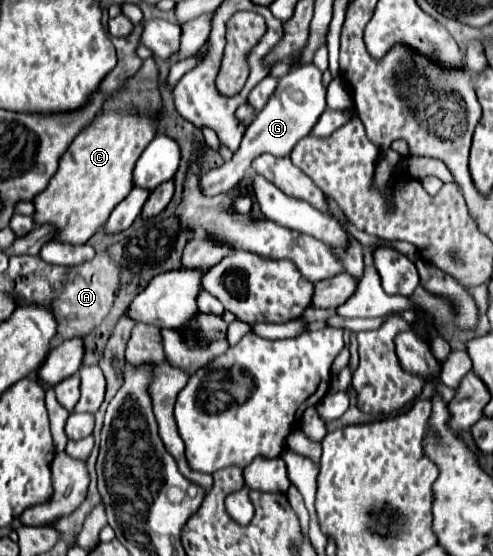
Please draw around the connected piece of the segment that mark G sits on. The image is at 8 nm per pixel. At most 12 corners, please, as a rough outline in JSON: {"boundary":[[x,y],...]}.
{"boundary":[[296,66],[204,194],[228,192],[264,152],[290,156],[326,108],[322,72]]}

